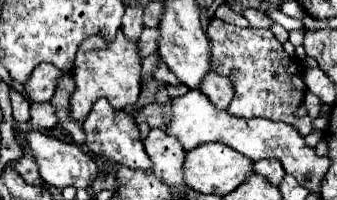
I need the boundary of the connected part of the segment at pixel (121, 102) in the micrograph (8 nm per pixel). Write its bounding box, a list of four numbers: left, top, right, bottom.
[70,30,142,120]

